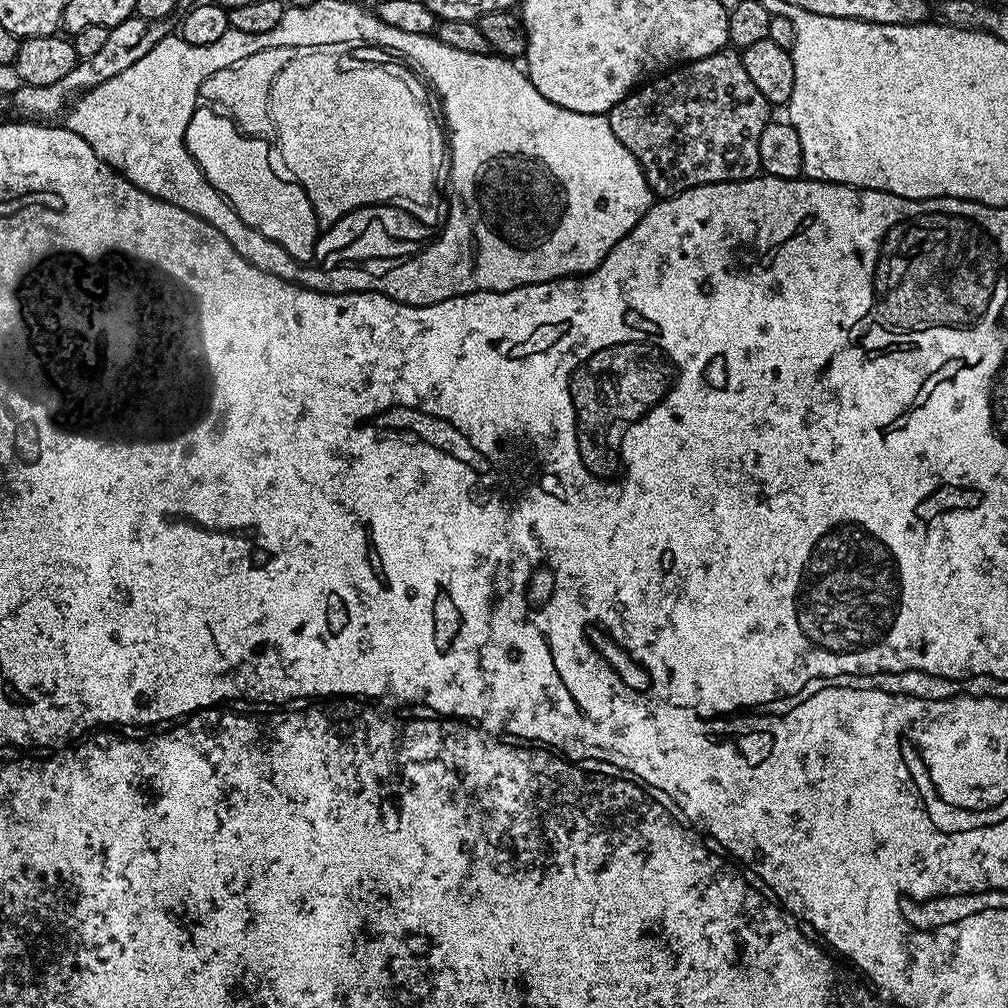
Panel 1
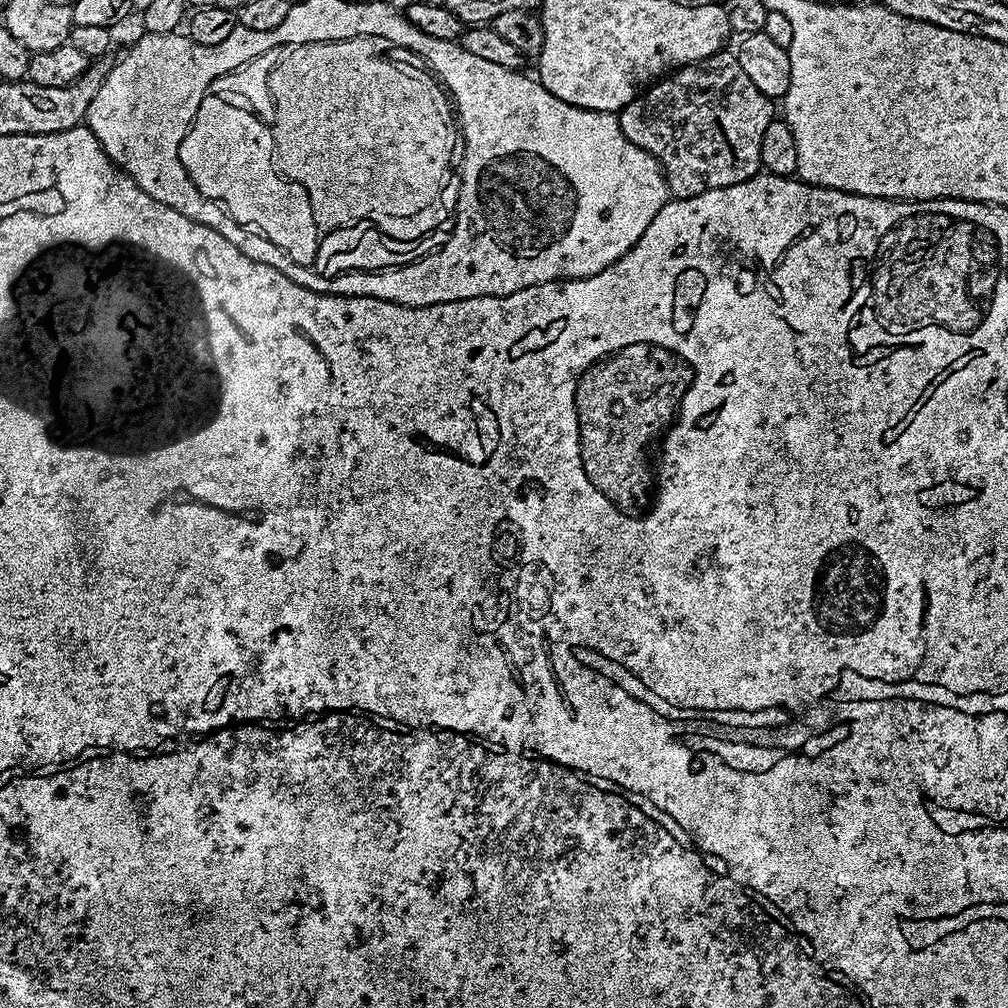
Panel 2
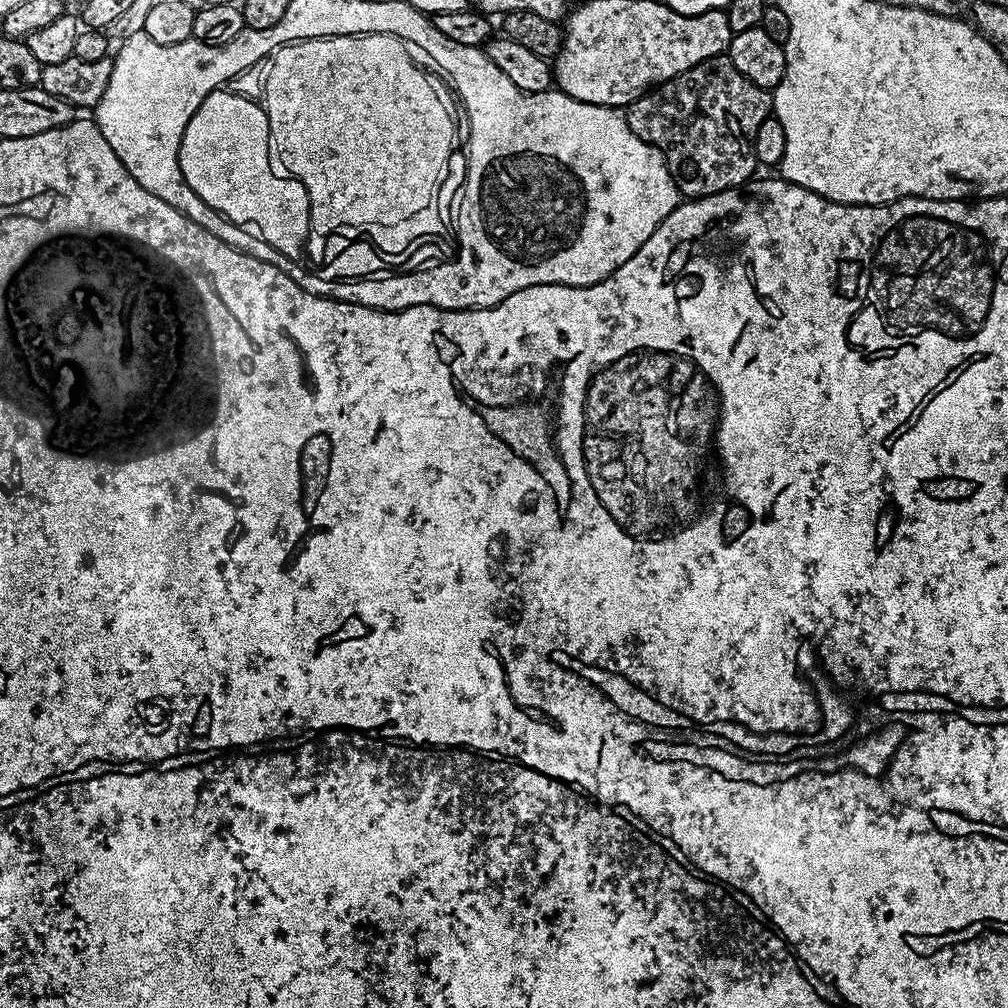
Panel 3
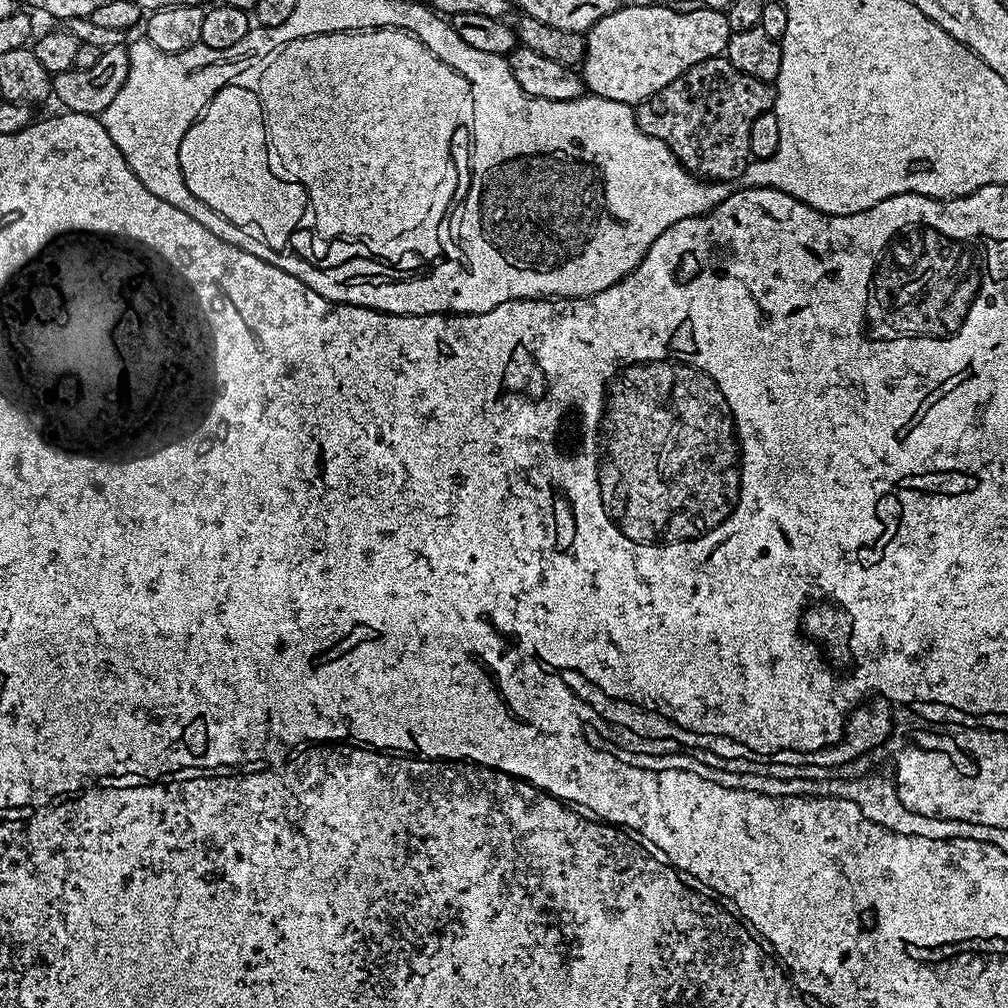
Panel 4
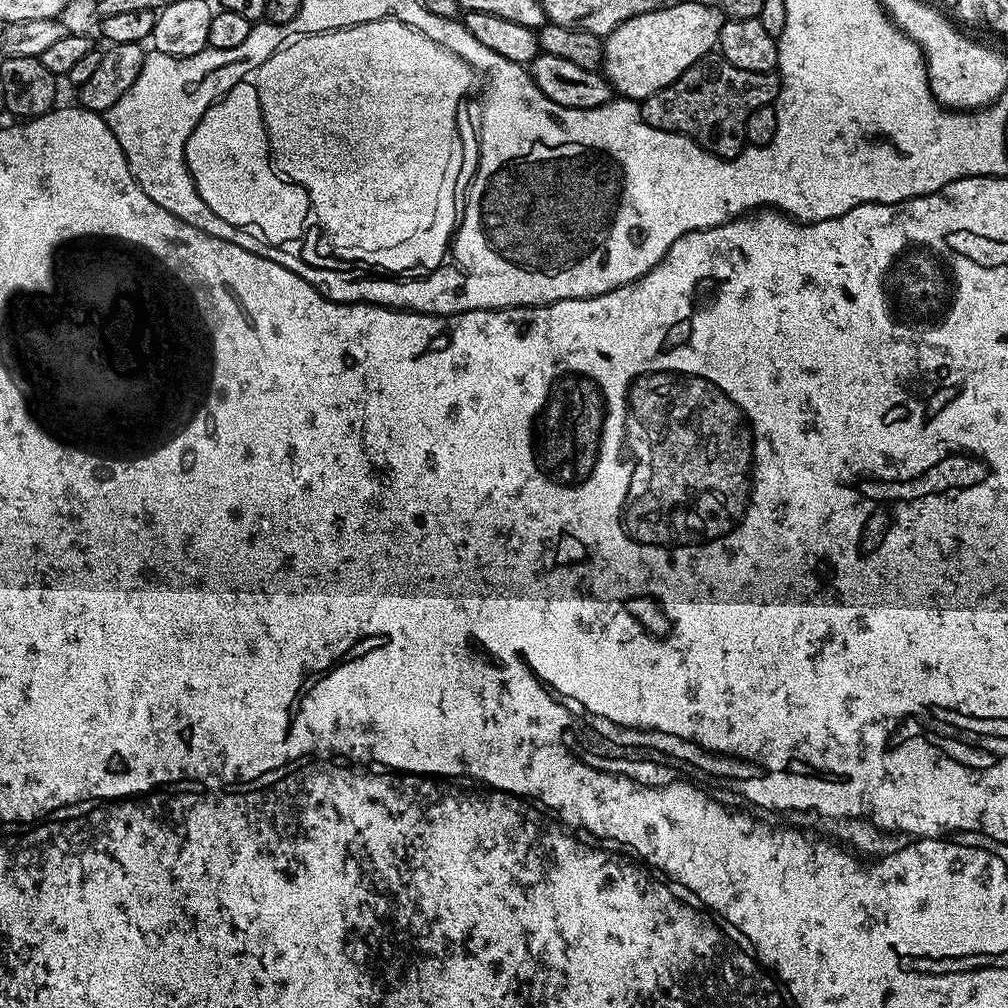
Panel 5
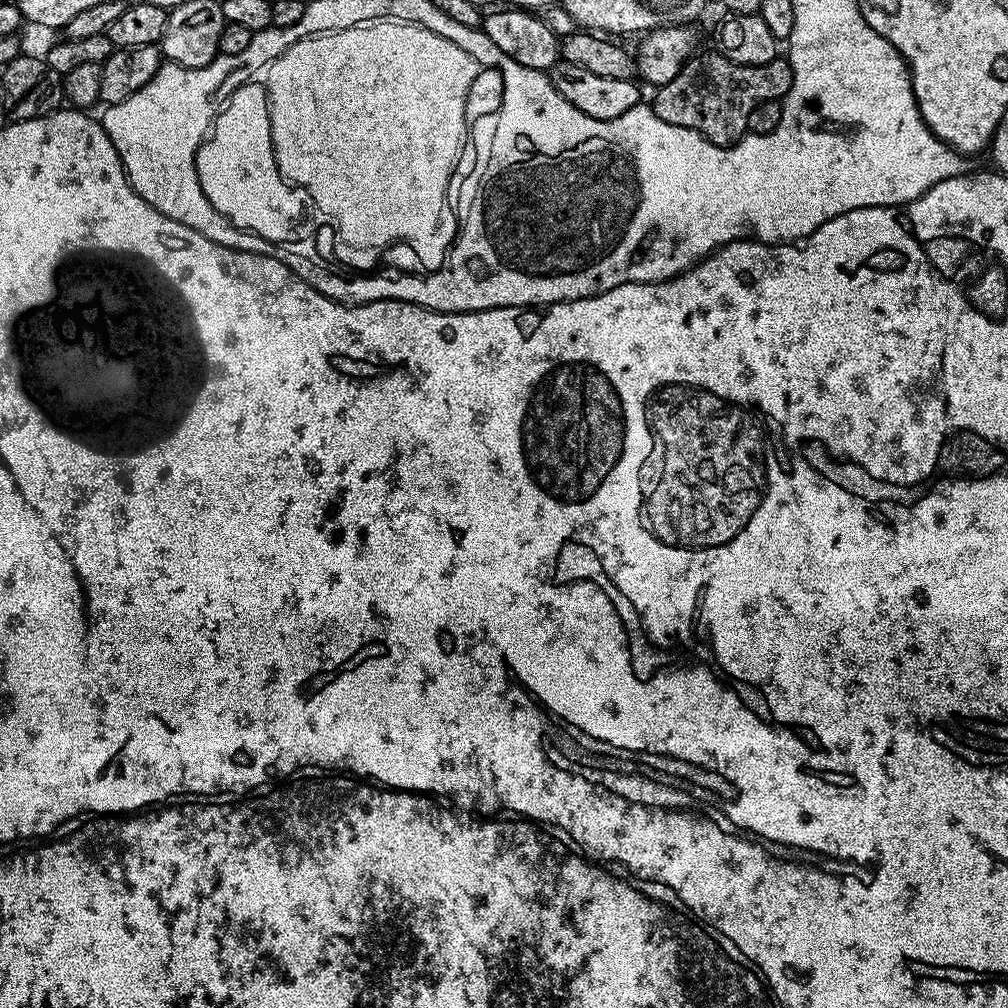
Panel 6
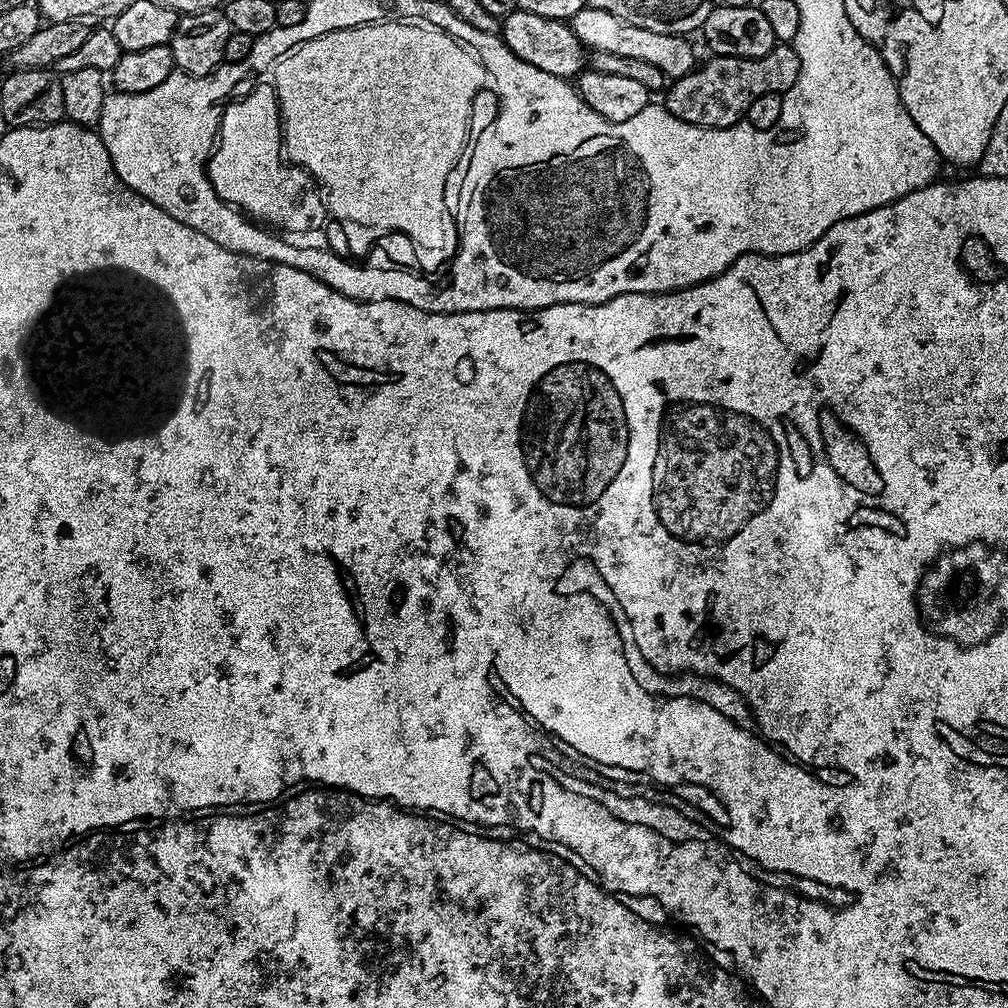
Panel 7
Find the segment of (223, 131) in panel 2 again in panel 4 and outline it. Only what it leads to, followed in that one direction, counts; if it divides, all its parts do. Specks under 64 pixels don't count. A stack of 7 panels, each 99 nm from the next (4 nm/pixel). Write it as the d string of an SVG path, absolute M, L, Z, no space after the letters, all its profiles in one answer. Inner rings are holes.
M233 82L214 94L214 98L204 108L204 112L186 130L182 138L182 146L178 150L178 162L182 166L182 178L186 178L186 186L210 210L218 210L232 224L255 226L270 246L285 249L288 239L296 232L296 227L306 220L309 211L308 193L302 185L283 175L275 176L272 173L270 160L270 147L267 132L264 126L264 115L255 87L243 88L243 83Z

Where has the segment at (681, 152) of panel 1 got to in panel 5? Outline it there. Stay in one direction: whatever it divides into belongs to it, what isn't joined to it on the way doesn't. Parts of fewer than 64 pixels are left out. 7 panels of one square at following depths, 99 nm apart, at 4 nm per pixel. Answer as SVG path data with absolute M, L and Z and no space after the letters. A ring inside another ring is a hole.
M719 54L704 56L690 70L686 70L670 86L650 94L650 98L639 101L640 113L645 122L652 128L677 132L680 136L688 136L702 145L707 152L713 152L724 160L732 160L746 147L744 131L746 118L767 104L775 105L780 99L781 77L776 72L755 72L754 70L738 70L738 66L730 66L726 58Z

